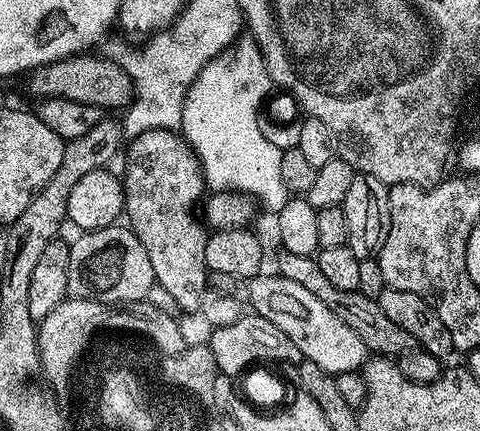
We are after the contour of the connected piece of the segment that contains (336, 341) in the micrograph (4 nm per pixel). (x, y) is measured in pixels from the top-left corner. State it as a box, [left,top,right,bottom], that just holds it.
[246,273,370,377]

